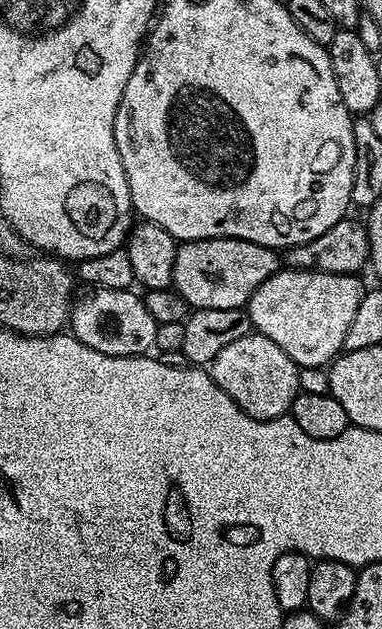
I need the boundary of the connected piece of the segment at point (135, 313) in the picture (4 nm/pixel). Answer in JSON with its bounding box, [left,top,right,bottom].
[68,288,158,358]

